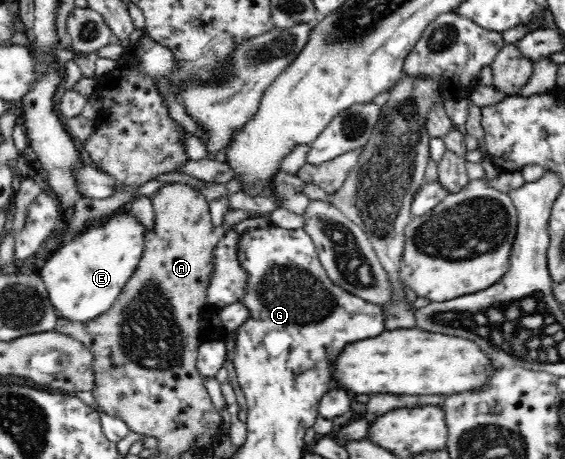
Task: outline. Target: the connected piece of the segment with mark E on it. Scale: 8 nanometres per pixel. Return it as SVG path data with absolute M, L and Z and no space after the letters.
M130 211L124 213L124 215L114 214L107 220L90 226L79 236L52 253L39 270L39 276L46 286L50 303L54 306L58 318L68 320L74 324L84 324L95 317L101 316L102 313L107 312L112 307L122 288L126 285L126 281L134 273L140 257L142 257L144 229L144 224L138 222L130 214Z

